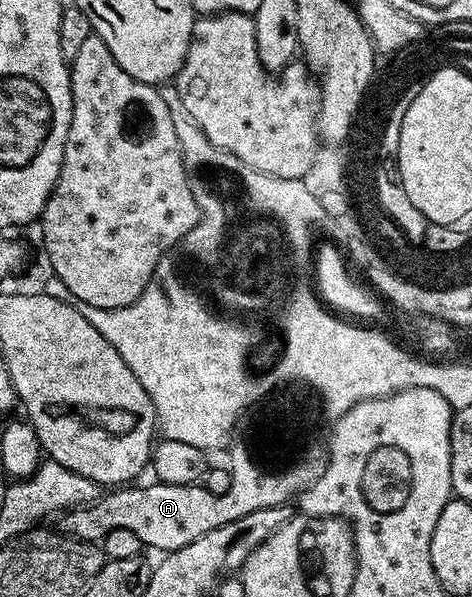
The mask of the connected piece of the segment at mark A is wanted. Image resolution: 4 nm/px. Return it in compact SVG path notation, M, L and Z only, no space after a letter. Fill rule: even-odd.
M228 451L228 461L232 477L228 493L217 495L208 493L204 485L172 485L159 481L151 481L147 487L126 485L111 490L114 491L111 495L103 494L89 506L67 511L60 519L61 530L73 539L97 544L108 533L112 533L112 529L128 529L140 537L143 545L155 547L158 553L179 551L184 545L192 545L192 541L204 537L204 533L220 529L220 525L228 525L240 517L248 517L248 513L256 513L256 509L289 504L300 489L309 487L317 479L320 470L320 467L302 467L302 471L294 471L294 475L266 479L262 471L254 471L254 467L250 467L250 459L246 459L242 451Z

